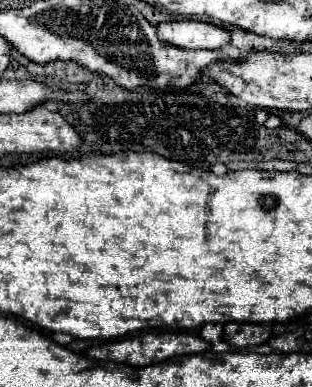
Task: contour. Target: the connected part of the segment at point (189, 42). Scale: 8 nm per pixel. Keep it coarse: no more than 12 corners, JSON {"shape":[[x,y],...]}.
{"shape":[[199,20],[157,24],[159,38],[187,50],[221,50],[231,32]]}

